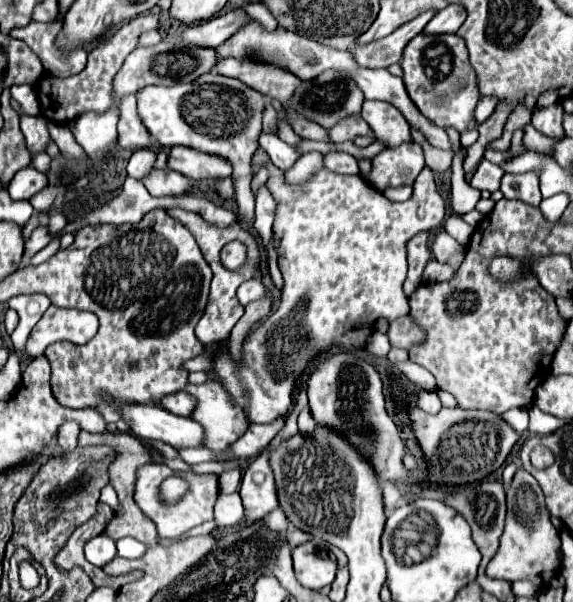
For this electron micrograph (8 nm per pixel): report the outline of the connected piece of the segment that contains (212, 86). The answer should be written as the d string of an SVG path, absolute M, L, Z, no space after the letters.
M212 73L212 81L198 79L196 83L186 85L172 85L172 87L144 87L138 95L138 113L148 127L150 135L164 147L190 147L200 153L212 153L222 157L224 161L232 163L234 175L236 175L236 203L238 203L238 217L244 231L254 235L252 223L254 223L254 197L250 191L250 157L258 149L258 137L262 133L262 113L266 107L266 97L252 87L240 83L232 77L222 77L218 73Z

